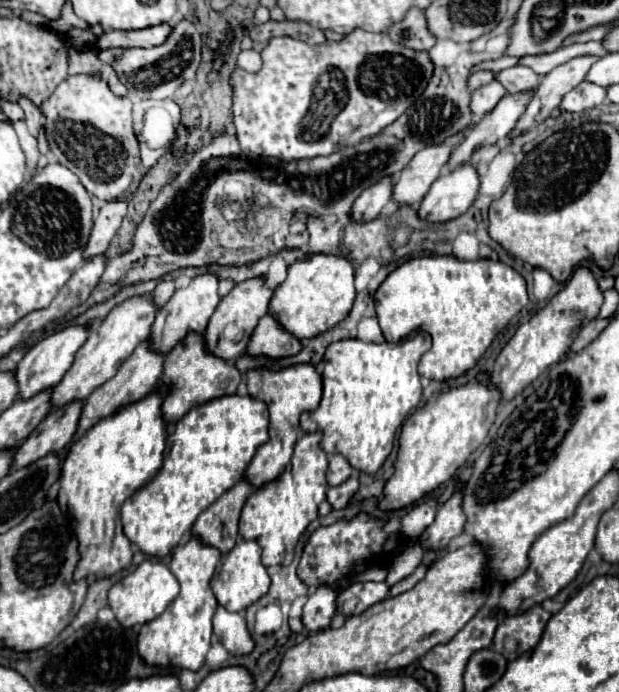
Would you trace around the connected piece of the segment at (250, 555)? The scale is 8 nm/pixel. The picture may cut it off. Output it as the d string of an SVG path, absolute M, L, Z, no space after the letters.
M240 538L236 542L236 546L222 558L220 576L216 576L212 582L212 592L220 606L224 606L230 612L242 612L250 604L260 600L262 596L266 596L266 592L270 588L270 576L268 576L264 564L260 562L260 554L262 554L262 548L256 544L256 540Z

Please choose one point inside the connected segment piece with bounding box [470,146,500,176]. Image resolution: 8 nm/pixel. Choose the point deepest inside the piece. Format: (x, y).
(482, 157)

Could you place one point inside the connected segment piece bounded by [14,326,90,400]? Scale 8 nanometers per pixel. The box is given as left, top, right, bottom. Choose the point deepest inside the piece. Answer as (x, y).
(43, 367)

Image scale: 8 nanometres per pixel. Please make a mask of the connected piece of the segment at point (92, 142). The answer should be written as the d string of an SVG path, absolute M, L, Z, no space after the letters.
M80 74L68 76L42 104L42 112L46 116L44 128L52 154L80 178L90 194L100 200L114 200L130 188L140 164L130 98L118 98L104 80Z

